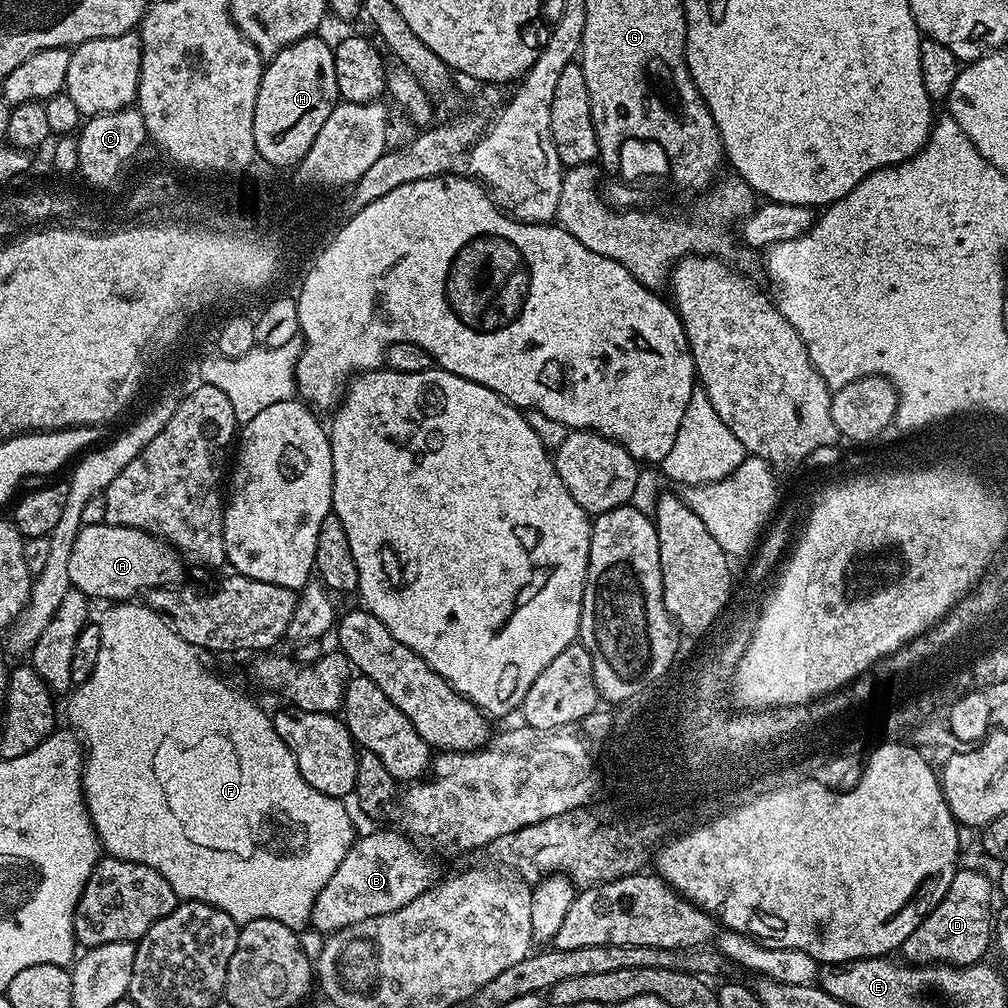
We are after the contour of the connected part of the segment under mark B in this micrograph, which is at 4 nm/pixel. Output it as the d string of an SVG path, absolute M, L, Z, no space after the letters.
M380 828L353 839L346 858L338 862L334 874L330 874L330 880L316 896L311 927L316 927L320 934L336 932L354 922L398 910L432 887L437 879L435 862L427 860L403 831L395 831Z

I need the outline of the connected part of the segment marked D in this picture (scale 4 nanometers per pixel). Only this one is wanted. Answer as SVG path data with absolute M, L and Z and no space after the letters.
M961 867L950 882L950 890L934 906L934 910L906 938L902 949L903 955L914 964L978 964L994 944L994 904L992 908L994 884L988 881L984 872L976 868Z

